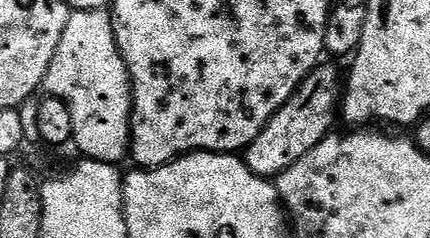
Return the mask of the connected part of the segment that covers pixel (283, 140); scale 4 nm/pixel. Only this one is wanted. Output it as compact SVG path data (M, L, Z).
M318 64L302 80L297 91L289 98L289 102L283 104L283 108L279 108L279 112L275 112L275 116L265 125L263 132L259 132L259 136L255 136L255 140L245 147L243 151L245 163L247 168L251 168L251 172L255 172L255 176L270 180L276 179L278 174L291 168L291 164L295 164L295 160L299 160L299 156L307 156L307 152L311 152L311 148L315 148L329 137L334 129L333 121L338 121L339 118L339 107L343 97L343 78L342 75L337 75L335 67L325 65Z

